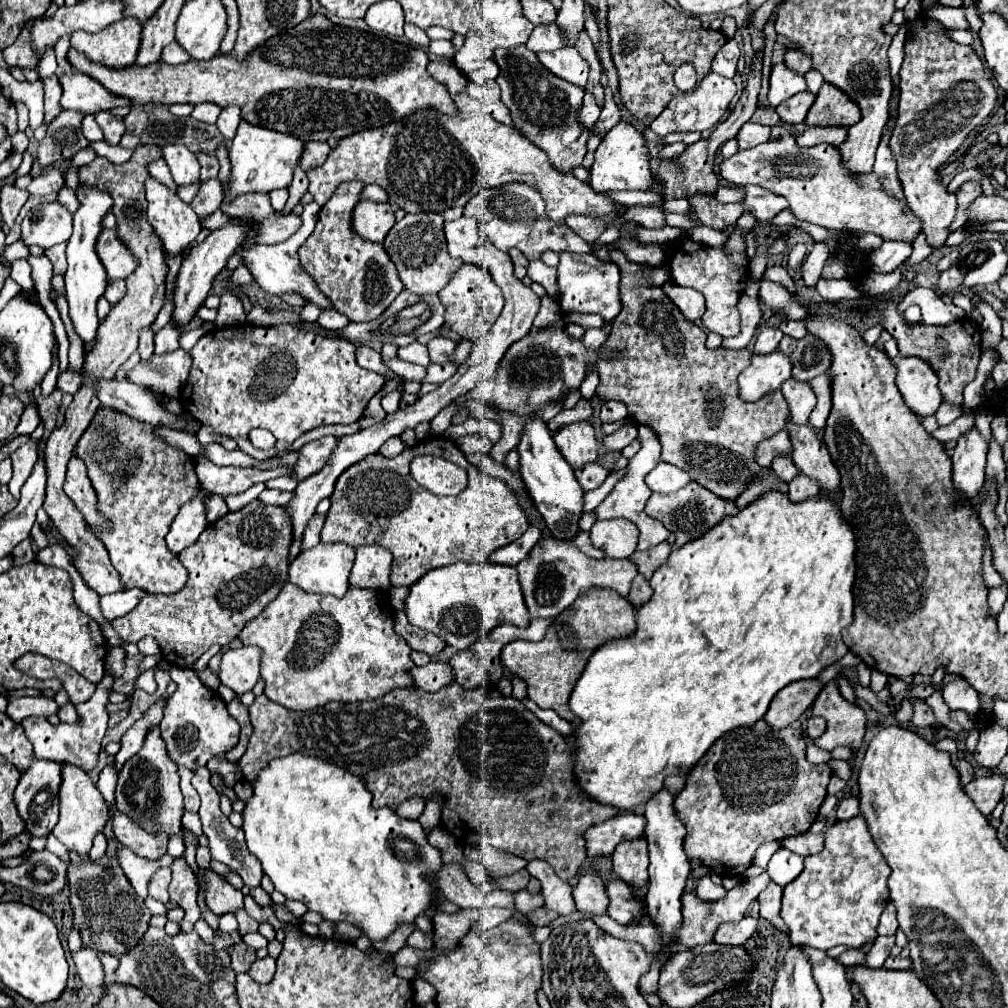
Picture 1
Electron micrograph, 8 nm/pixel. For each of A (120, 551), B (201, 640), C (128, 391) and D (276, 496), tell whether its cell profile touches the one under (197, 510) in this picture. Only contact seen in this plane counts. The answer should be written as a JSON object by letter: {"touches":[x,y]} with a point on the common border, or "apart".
{"A":{"touches":[172,522]},"B":{"touches":[195,541]},"C":"apart","D":"apart"}

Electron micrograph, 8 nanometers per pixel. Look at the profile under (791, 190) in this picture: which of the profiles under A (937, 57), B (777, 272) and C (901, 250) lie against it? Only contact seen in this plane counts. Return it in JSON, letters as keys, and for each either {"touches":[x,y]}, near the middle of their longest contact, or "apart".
{"A":{"touches":[914,215]},"B":"apart","C":{"touches":[896,240]}}

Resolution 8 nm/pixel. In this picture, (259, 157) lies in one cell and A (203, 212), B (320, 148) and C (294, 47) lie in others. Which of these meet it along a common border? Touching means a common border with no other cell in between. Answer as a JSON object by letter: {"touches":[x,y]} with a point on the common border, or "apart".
{"A":{"touches":[224,193]},"B":{"touches":[300,152]},"C":{"touches":[272,129]}}

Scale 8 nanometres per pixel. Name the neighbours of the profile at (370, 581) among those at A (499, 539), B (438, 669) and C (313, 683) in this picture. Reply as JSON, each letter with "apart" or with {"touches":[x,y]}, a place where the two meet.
{"A":{"touches":[388,551]},"B":"apart","C":{"touches":[368,588]}}

